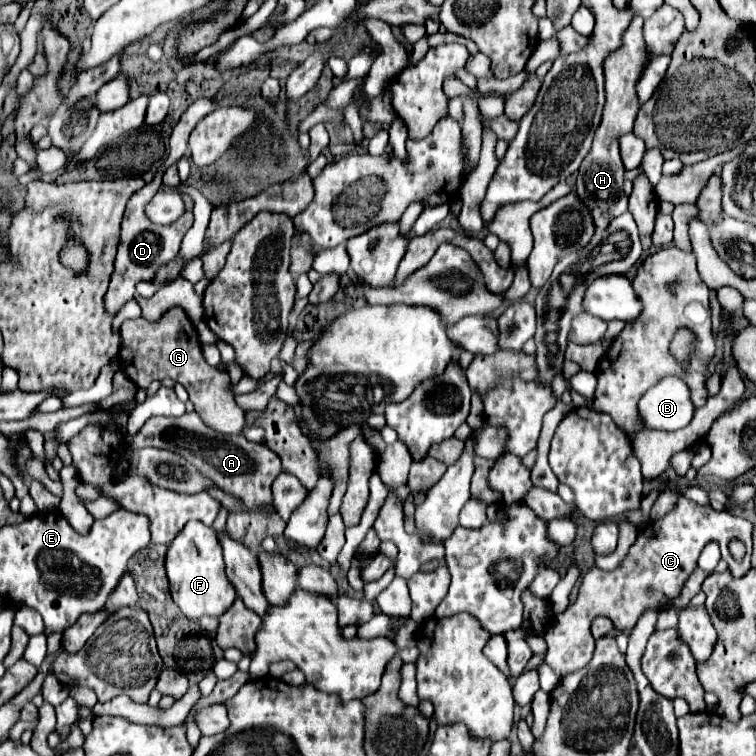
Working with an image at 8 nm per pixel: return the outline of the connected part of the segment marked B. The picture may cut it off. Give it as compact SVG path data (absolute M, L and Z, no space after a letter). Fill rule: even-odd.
M663 378L639 401L639 412L643 414L645 428L655 430L679 430L685 428L695 408L689 400L689 390L679 378Z

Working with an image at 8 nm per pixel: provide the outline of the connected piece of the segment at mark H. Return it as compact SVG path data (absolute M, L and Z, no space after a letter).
M635 16L631 20L631 24L627 26L627 30L623 32L621 46L617 50L609 52L603 62L605 94L607 94L603 120L595 132L593 148L579 168L579 176L577 176L577 184L575 184L577 196L591 210L595 224L601 224L601 226L605 226L607 222L611 222L613 218L621 216L627 210L627 196L623 194L625 168L623 168L623 162L619 156L619 138L633 130L633 122L635 122L635 116L639 110L637 96L635 96L635 82L639 80L639 74L643 72L647 58L651 58L651 56L645 52L645 46L643 46L641 16Z

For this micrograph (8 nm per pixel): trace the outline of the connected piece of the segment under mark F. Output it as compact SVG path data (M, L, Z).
M187 522L183 526L169 544L165 568L171 596L189 620L199 620L201 616L221 616L237 598L237 592L225 574L225 560L217 532L203 522Z

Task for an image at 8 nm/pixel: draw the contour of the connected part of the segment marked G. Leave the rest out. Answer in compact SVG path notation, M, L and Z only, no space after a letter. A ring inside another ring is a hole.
M179 306L169 308L155 322L143 316L125 320L121 324L121 348L119 348L121 370L139 388L147 388L153 380L163 378L171 378L183 384L191 402L195 404L195 412L203 418L203 422L207 422L213 430L219 430L221 434L239 434L245 428L245 410L241 410L233 400L229 376L205 362L199 344L199 334L193 332L195 326L187 318L185 310Z

